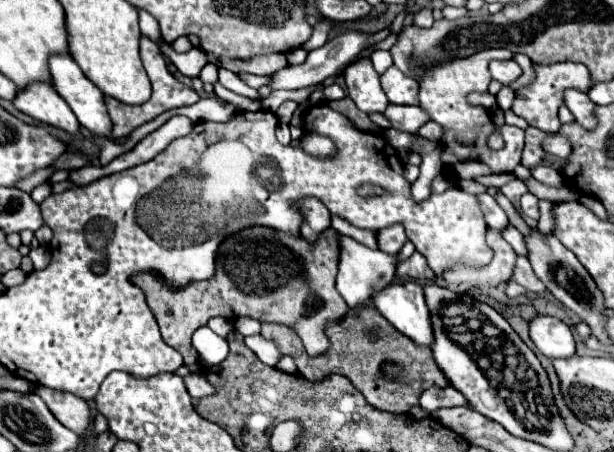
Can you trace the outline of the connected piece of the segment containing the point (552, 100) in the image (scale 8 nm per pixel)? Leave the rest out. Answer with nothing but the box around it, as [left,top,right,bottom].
[512,61,594,133]

